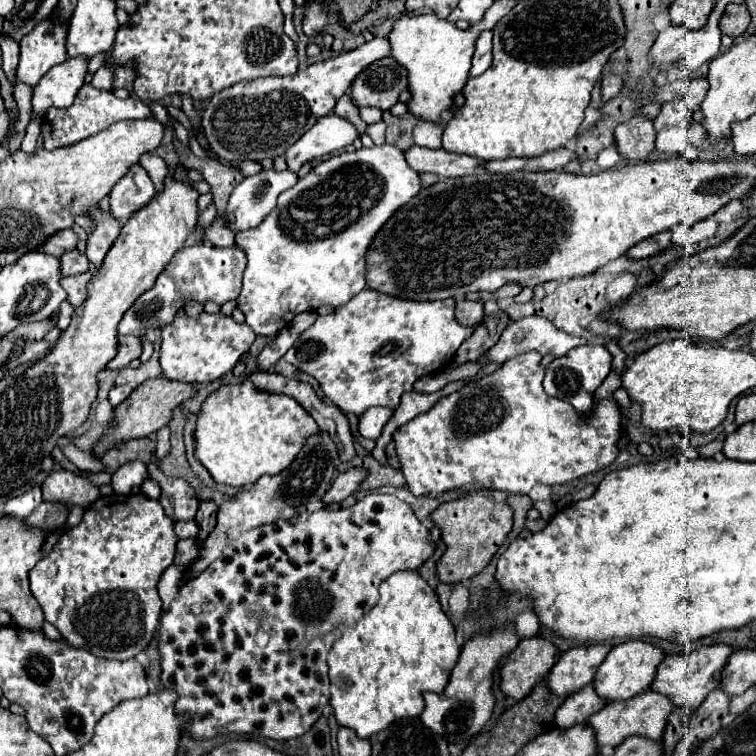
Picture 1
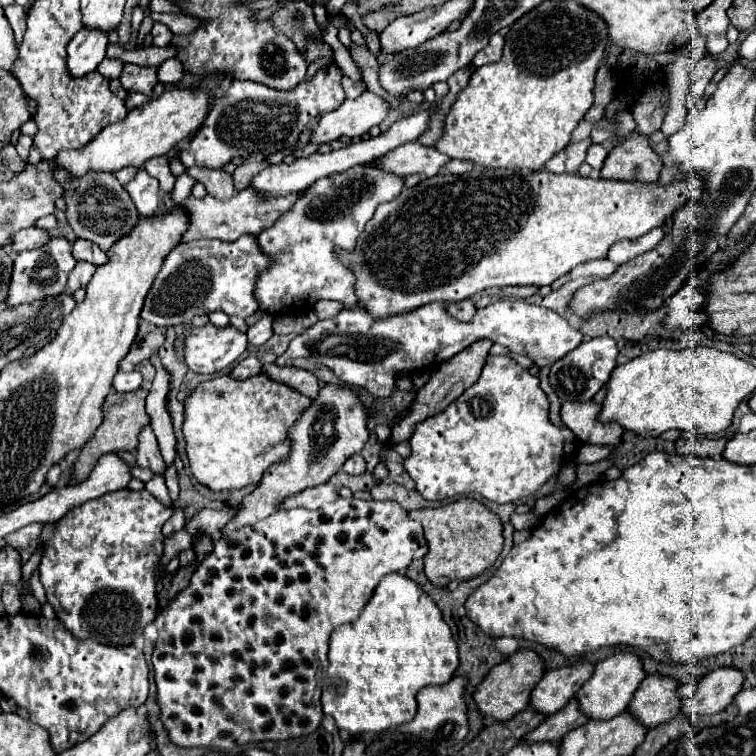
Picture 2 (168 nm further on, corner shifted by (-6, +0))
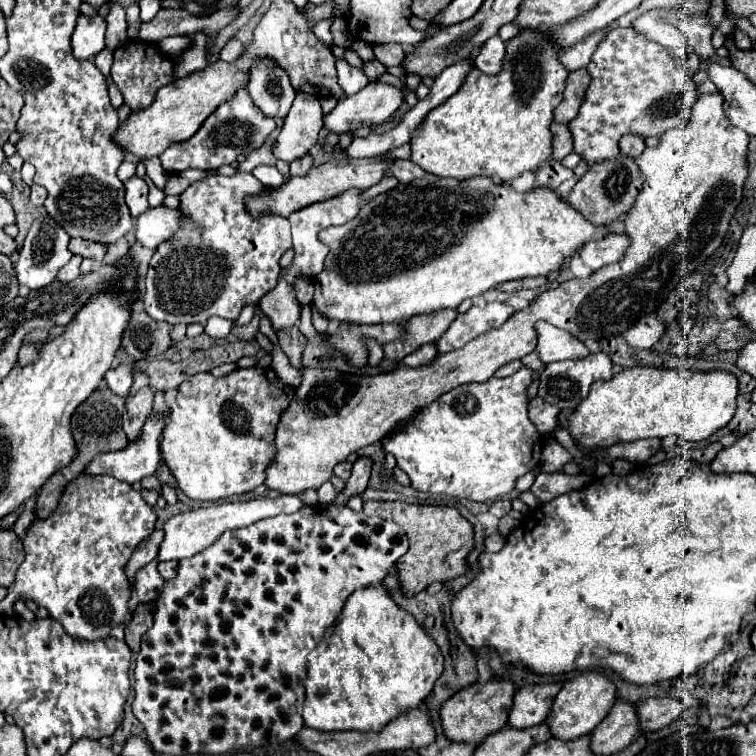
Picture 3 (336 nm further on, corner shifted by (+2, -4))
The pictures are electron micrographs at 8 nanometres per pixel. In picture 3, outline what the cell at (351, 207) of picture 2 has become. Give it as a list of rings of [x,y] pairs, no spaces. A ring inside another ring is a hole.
[[[349,189],[349,191],[345,191],[345,195],[339,195],[335,199],[327,199],[327,201],[321,201],[321,203],[313,203],[313,205],[289,215],[291,231],[293,231],[293,249],[295,249],[295,261],[287,269],[287,275],[285,275],[285,279],[289,283],[293,283],[297,273],[303,273],[307,277],[315,277],[317,273],[323,271],[323,259],[327,255],[327,249],[319,241],[319,231],[323,231],[327,227],[333,227],[333,225],[345,225],[347,221],[351,221],[353,215],[357,215],[361,205],[363,205],[363,201],[359,199],[359,193],[361,191]]]

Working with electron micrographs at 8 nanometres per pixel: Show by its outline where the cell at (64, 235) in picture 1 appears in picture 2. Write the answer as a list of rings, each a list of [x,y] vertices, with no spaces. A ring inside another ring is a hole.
[[[29,227],[29,229],[23,229],[13,235],[11,249],[17,253],[23,249],[37,249],[37,247],[43,247],[49,239],[51,239],[49,231],[39,229],[39,227]]]

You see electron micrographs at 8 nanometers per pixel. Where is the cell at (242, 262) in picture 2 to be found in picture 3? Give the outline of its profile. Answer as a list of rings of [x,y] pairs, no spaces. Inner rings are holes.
[[[235,173],[233,177],[211,175],[201,181],[191,183],[179,195],[179,211],[181,211],[181,227],[173,239],[161,243],[149,263],[147,273],[147,289],[143,293],[143,303],[147,313],[157,321],[167,321],[171,325],[177,323],[201,323],[205,325],[209,317],[223,317],[235,321],[241,309],[249,303],[259,303],[259,299],[269,293],[279,279],[279,259],[291,247],[291,225],[287,217],[263,213],[253,217],[247,211],[245,199],[249,195],[265,193],[265,185],[261,185],[251,173]]]

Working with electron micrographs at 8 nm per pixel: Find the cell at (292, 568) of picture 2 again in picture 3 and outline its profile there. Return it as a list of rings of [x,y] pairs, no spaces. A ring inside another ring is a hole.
[[[331,503],[331,505],[315,505],[315,509],[303,507],[301,511],[291,515],[283,513],[269,519],[261,519],[247,527],[225,531],[217,541],[213,541],[197,555],[189,559],[181,559],[177,565],[177,575],[165,581],[163,591],[155,603],[153,627],[145,633],[141,651],[135,659],[135,671],[133,671],[135,697],[133,697],[131,709],[133,709],[133,715],[139,719],[139,723],[143,725],[147,733],[147,741],[151,743],[153,751],[163,755],[193,755],[193,753],[223,755],[249,745],[261,747],[267,743],[281,743],[281,741],[293,739],[293,735],[297,735],[303,727],[301,705],[305,699],[303,683],[305,683],[305,671],[307,671],[307,655],[323,639],[325,629],[333,625],[333,621],[337,619],[337,615],[345,605],[345,599],[361,587],[381,585],[389,569],[407,551],[407,547],[409,547],[407,537],[399,525],[383,521],[379,517],[367,517],[365,513],[355,513],[349,507],[339,507]]]

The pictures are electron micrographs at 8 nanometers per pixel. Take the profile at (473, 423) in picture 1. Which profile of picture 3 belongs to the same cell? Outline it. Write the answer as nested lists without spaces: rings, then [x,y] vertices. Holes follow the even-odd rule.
[[[523,367],[511,377],[491,377],[485,383],[467,383],[451,389],[429,407],[423,407],[401,429],[395,429],[391,435],[381,439],[383,453],[391,453],[397,459],[397,467],[409,475],[411,487],[417,491],[469,501],[493,501],[509,495],[515,489],[515,481],[537,467],[541,453],[541,435],[527,417],[527,387],[531,383],[531,375],[533,371]]]

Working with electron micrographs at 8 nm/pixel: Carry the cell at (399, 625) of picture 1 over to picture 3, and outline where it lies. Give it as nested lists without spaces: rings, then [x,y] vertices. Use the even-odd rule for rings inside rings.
[[[383,585],[363,587],[349,595],[341,615],[307,659],[303,723],[317,731],[381,731],[407,709],[419,707],[443,673],[443,657],[425,629],[399,609]]]

